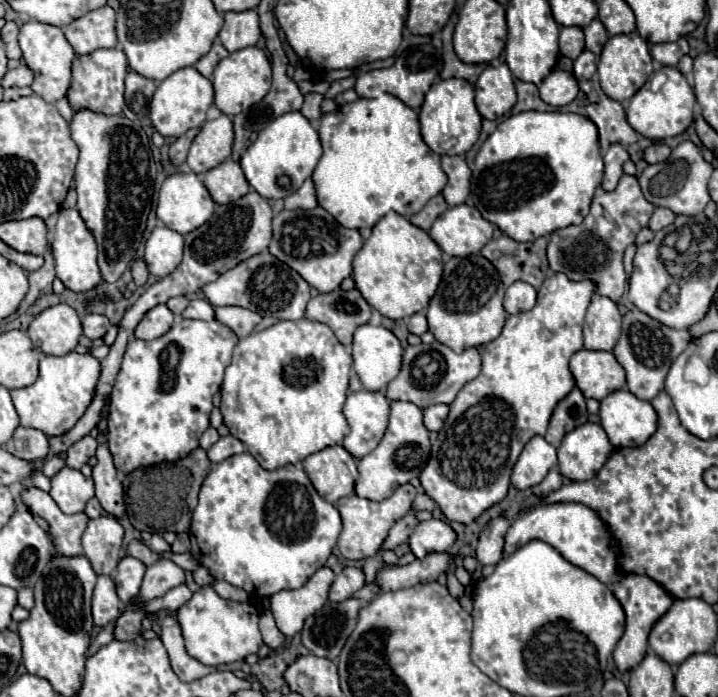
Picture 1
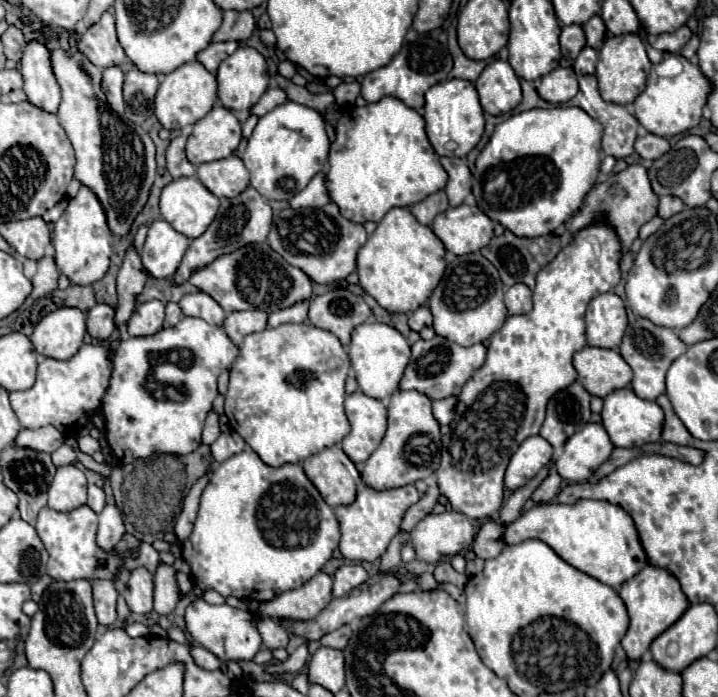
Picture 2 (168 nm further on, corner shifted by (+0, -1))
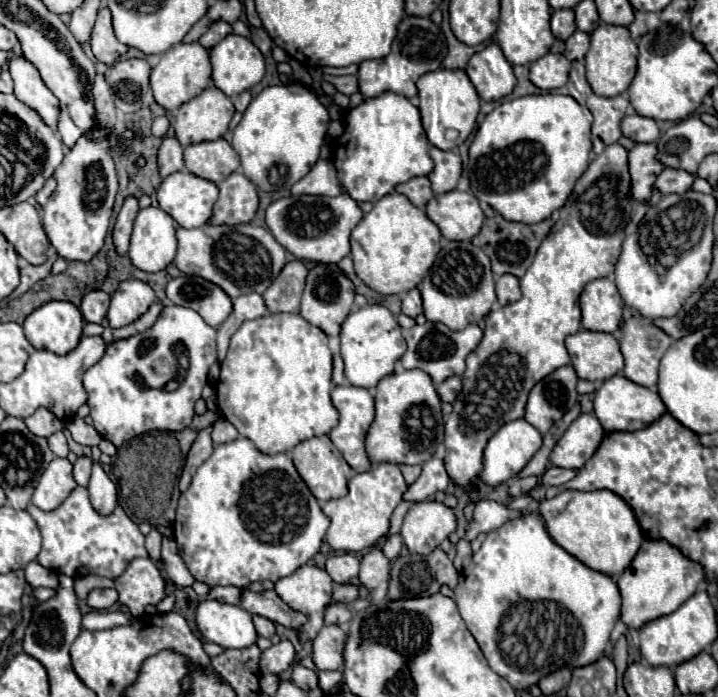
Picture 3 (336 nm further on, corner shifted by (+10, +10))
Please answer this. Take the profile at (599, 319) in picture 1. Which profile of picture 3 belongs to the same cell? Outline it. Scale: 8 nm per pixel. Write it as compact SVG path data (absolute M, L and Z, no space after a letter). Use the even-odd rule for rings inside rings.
M597 278L589 282L581 292L583 328L597 332L617 332L623 324L623 300L615 282L609 278Z

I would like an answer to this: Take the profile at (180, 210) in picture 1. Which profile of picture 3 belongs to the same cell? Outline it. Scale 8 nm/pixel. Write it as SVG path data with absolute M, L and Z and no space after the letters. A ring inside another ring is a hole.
M175 172L157 188L159 208L163 208L179 226L197 228L211 220L217 200L217 186L191 172Z

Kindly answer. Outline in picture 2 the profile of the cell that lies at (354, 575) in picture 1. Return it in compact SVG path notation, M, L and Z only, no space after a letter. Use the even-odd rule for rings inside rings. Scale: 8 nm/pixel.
M343 565L333 575L333 597L341 597L353 587L359 587L367 581L367 571L361 565Z

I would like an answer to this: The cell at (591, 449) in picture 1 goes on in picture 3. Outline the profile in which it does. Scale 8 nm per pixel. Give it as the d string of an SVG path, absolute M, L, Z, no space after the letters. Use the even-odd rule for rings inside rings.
M581 414L551 452L551 464L561 468L581 468L601 444L605 432L595 414Z

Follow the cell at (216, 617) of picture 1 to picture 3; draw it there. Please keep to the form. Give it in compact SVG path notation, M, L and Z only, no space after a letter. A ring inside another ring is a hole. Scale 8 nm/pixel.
M203 600L203 602L199 602L199 606L195 610L195 620L197 620L197 628L203 636L203 640L215 642L221 648L247 648L247 646L255 644L259 638L255 626L253 626L251 614L235 604L225 604L225 602L217 602L217 600Z

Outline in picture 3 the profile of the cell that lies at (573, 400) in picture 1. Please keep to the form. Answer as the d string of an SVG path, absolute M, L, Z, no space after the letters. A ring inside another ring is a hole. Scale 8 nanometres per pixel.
M571 366L551 372L529 392L523 418L545 434L577 402L575 384L577 374Z

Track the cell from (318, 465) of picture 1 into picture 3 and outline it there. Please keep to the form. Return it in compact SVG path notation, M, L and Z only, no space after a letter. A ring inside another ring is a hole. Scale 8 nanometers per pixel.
M327 435L309 438L301 444L297 444L291 450L291 458L293 458L297 472L305 480L307 488L313 492L313 496L319 502L341 498L341 496L345 496L345 492L348 492L348 482L353 477L354 470L340 456Z

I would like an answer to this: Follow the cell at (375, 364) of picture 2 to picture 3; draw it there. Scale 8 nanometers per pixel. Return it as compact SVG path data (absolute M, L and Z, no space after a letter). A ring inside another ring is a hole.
M381 304L353 310L341 326L341 358L345 362L345 378L351 386L361 386L367 390L375 388L383 376L393 374L395 362L403 356L405 350L407 344L401 336L397 320Z

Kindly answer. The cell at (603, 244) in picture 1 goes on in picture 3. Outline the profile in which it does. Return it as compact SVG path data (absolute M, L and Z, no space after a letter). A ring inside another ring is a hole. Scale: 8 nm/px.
M637 144L629 152L629 172L633 180L633 198L635 200L645 200L651 196L653 184L657 176L663 170L663 164L655 158L657 156L657 144Z

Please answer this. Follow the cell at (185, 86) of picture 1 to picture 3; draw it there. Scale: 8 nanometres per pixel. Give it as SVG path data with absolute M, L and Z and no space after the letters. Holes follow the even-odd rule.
M199 42L175 44L165 54L161 54L159 64L151 70L151 88L157 104L163 106L165 110L173 110L185 104L185 100L191 100L193 96L201 94L207 88L209 78L211 78L209 50L203 48Z

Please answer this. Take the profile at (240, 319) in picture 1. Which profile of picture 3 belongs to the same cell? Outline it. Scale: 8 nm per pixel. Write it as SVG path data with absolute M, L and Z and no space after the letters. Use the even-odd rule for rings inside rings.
M245 294L233 300L233 312L231 316L217 328L217 360L219 364L223 364L225 360L225 352L229 346L229 338L233 336L235 330L239 330L239 326L247 320L255 320L265 316L269 310L263 302L261 294Z

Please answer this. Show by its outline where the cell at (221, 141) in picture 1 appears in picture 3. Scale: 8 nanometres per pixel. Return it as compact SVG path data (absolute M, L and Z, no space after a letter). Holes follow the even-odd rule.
M215 86L205 88L199 96L181 104L175 116L175 136L183 146L217 140L227 132L233 118L231 100Z

